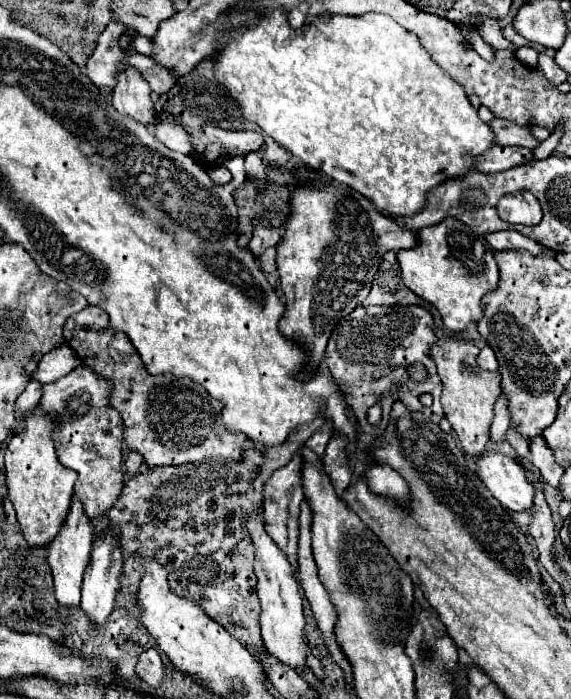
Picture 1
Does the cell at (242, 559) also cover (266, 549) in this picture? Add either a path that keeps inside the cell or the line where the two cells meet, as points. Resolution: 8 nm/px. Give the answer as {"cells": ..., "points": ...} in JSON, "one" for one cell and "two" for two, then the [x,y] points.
{"cells":"two","points":[[259,511],[249,517],[246,526],[253,538],[254,550],[256,550],[254,574],[257,576],[257,595],[261,602],[260,630],[262,637]]}

